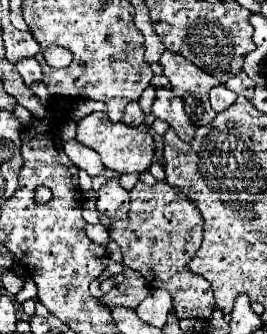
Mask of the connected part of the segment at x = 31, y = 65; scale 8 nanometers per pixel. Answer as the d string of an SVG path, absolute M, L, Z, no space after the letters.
M24 58L24 60L20 60L20 62L16 64L16 68L18 68L20 76L24 78L24 82L26 82L28 86L42 80L42 68L40 68L40 64L38 64L34 58Z

